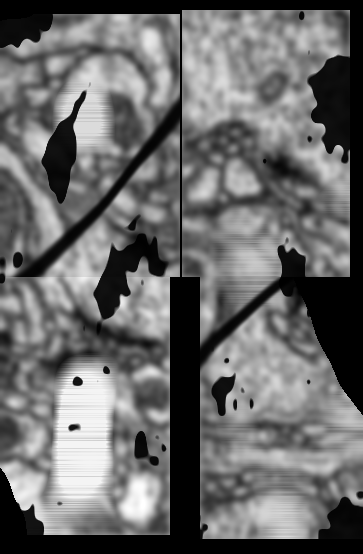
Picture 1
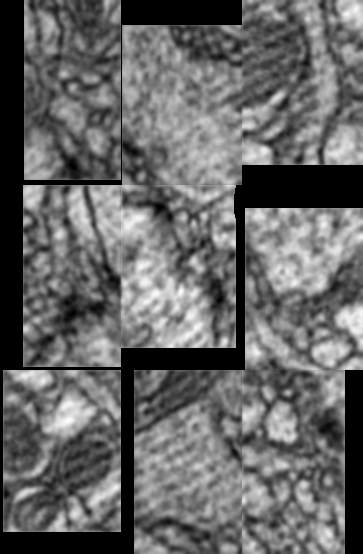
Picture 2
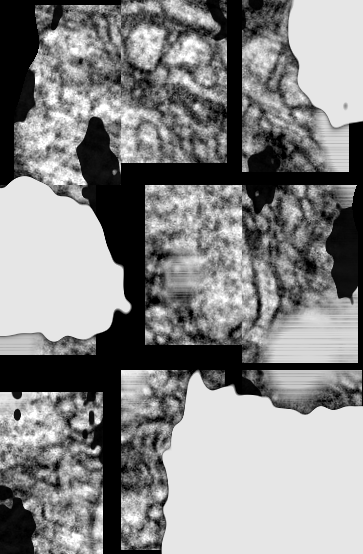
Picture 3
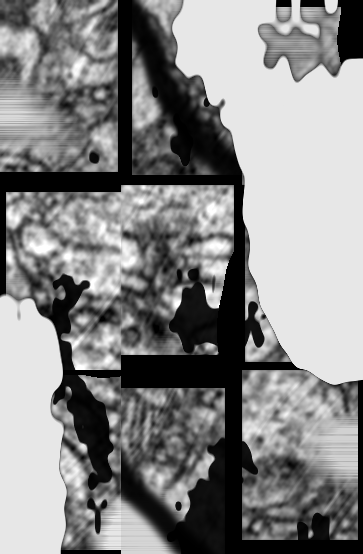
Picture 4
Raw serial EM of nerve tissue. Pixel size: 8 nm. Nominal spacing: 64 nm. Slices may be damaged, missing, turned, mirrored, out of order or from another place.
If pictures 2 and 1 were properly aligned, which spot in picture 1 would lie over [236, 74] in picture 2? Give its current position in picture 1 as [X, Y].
[247, 507]

